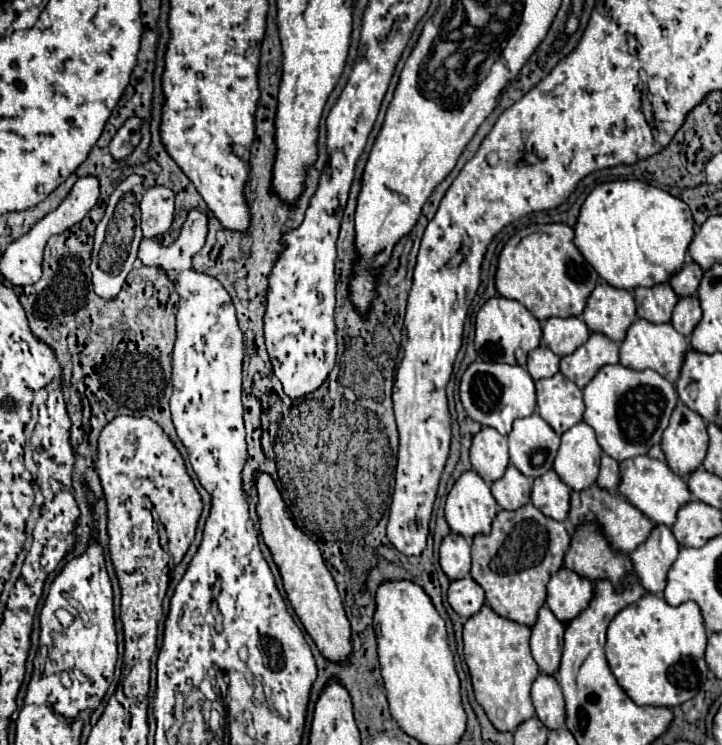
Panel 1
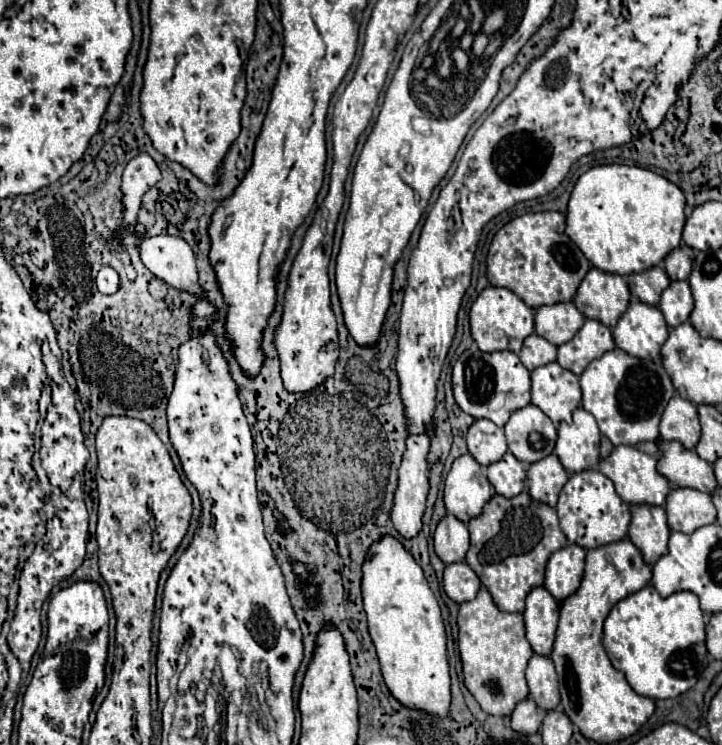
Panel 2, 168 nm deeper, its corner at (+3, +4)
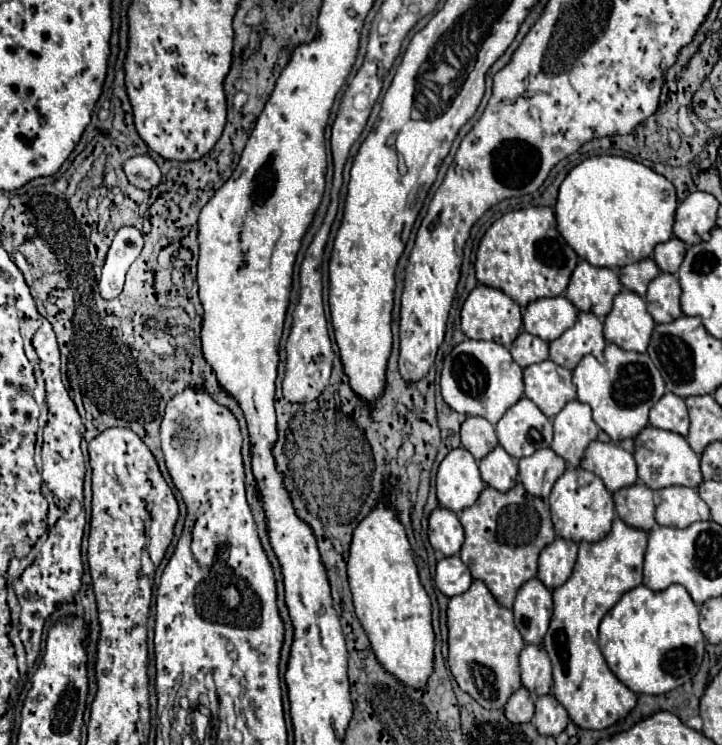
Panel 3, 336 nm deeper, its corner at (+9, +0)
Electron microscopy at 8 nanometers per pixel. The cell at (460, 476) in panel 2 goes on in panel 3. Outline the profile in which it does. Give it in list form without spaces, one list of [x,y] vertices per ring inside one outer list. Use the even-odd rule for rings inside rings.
[[[452,449],[438,467],[436,489],[440,507],[460,513],[472,507],[484,489],[476,459],[464,449]]]

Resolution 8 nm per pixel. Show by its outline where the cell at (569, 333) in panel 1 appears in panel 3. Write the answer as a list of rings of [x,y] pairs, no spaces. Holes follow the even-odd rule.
[[[560,295],[560,297],[540,299],[540,301],[534,301],[532,305],[526,307],[526,311],[524,311],[524,331],[550,343],[556,337],[560,337],[560,333],[564,333],[564,329],[570,329],[574,325],[576,317],[578,317],[578,309],[566,297]]]

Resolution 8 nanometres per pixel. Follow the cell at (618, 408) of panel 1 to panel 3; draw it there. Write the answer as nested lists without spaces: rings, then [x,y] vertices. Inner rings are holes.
[[[612,343],[606,345],[602,361],[592,355],[582,357],[572,381],[578,389],[578,401],[590,405],[594,423],[606,431],[614,443],[636,439],[640,431],[648,427],[650,409],[664,395],[664,379],[646,353],[624,351]]]

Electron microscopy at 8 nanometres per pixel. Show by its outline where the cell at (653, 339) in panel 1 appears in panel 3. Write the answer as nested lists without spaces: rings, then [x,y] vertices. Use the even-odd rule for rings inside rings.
[[[622,291],[614,297],[614,307],[604,321],[604,337],[620,349],[646,353],[654,327],[644,299],[632,291]]]

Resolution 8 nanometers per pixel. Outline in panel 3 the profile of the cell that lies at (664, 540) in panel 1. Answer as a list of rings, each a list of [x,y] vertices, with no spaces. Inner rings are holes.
[[[642,483],[630,485],[628,489],[620,489],[620,493],[614,493],[614,503],[616,503],[616,513],[618,517],[634,529],[640,529],[648,533],[654,525],[654,499],[652,499],[652,489],[648,489]]]

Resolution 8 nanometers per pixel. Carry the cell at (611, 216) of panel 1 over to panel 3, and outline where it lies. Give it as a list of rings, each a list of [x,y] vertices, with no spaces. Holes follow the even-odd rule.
[[[592,157],[566,175],[554,211],[560,235],[580,259],[620,269],[652,257],[658,243],[672,239],[676,207],[674,185],[650,167],[626,157]]]

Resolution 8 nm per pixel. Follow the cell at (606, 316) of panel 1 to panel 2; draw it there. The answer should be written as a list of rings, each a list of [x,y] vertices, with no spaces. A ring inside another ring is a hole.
[[[592,267],[574,295],[574,305],[584,317],[598,319],[604,325],[614,327],[618,317],[622,317],[630,305],[628,283],[622,275]]]

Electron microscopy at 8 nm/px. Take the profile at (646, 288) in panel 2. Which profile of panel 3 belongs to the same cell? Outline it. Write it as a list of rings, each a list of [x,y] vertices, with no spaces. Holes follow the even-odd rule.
[[[644,259],[620,269],[620,281],[628,291],[638,293],[642,299],[646,297],[646,289],[650,281],[660,273],[658,265],[652,259]]]

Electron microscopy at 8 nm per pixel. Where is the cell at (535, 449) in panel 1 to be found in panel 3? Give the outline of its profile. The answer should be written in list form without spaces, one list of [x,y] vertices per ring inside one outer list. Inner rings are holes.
[[[520,399],[496,425],[498,441],[508,455],[522,459],[552,443],[552,421],[530,401]]]

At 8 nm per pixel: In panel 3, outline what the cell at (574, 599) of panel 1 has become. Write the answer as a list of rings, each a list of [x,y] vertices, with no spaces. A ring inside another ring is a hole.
[[[558,537],[554,543],[542,549],[538,559],[536,579],[540,579],[550,591],[554,591],[556,587],[564,585],[572,575],[572,569],[576,565],[576,555],[578,555],[578,545],[574,541]]]

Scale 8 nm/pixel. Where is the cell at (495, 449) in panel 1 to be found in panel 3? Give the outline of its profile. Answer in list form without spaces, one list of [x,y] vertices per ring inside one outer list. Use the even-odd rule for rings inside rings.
[[[466,417],[460,429],[460,437],[462,447],[470,451],[476,461],[484,459],[498,445],[494,425],[484,421],[484,417]]]

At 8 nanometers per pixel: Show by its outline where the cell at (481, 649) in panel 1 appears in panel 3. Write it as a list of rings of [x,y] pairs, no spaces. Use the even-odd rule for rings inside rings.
[[[474,581],[466,593],[450,599],[448,603],[448,665],[458,687],[466,691],[484,709],[504,709],[510,695],[516,689],[520,689],[522,683],[520,683],[518,655],[524,647],[526,643],[514,625],[512,611],[500,607],[484,583]]]

